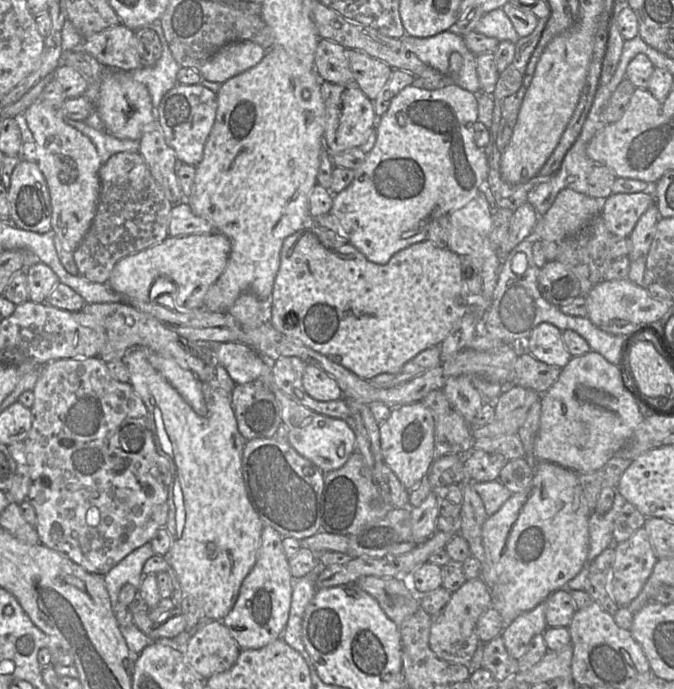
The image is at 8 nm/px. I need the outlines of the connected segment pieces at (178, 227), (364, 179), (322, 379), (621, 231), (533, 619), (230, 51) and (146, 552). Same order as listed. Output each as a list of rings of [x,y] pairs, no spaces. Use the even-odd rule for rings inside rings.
[[[180,203],[173,206],[168,225],[171,237],[193,234],[209,234],[213,232],[212,225],[204,218],[196,215],[189,203]]]
[[[453,82],[436,90],[410,85],[392,99],[386,113],[377,120],[374,147],[366,154],[363,164],[355,169],[349,186],[333,194],[330,210],[350,244],[369,261],[387,264],[400,250],[427,240],[428,228],[434,219],[462,207],[479,192],[486,182],[489,163],[484,149],[477,147],[474,141],[476,122],[477,94]]]
[[[306,365],[302,383],[307,394],[315,400],[333,401],[343,398],[336,380],[314,365]]]
[[[650,193],[611,194],[604,200],[600,216],[609,230],[619,237],[629,237],[640,217],[654,204]]]
[[[541,603],[532,611],[519,615],[512,623],[504,627],[501,637],[508,654],[513,659],[518,660],[522,657],[532,638],[542,635],[548,628],[545,610],[545,603]]]
[[[251,41],[230,43],[219,49],[197,70],[204,80],[224,83],[256,66],[266,51]]]
[[[150,543],[144,544],[128,554],[103,576],[113,610],[119,602],[119,593],[125,584],[132,584],[139,590],[144,577],[144,564],[153,555]]]

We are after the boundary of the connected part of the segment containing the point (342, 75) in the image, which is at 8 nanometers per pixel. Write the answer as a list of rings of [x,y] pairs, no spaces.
[[[326,39],[319,41],[315,53],[314,71],[321,81],[334,84],[355,83],[346,48],[333,41]]]

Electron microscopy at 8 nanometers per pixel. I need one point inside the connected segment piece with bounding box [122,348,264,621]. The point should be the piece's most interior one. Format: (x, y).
(216, 534)

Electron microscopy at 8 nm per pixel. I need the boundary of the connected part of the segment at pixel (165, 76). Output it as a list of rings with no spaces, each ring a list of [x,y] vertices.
[[[152,23],[150,29],[156,31],[160,37],[163,47],[160,59],[152,66],[145,66],[127,72],[130,73],[134,80],[146,85],[152,103],[154,107],[157,107],[163,96],[178,84],[177,73],[181,66],[174,59],[169,49],[160,23]]]

